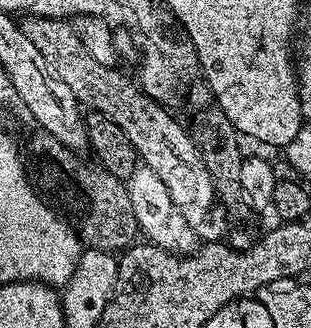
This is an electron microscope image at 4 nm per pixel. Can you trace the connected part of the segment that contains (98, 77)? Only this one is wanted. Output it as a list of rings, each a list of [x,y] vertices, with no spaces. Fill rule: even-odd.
[[[26,16],[21,19],[20,25],[24,36],[28,36],[28,40],[32,40],[36,48],[40,48],[40,56],[44,56],[52,73],[64,80],[68,88],[72,88],[72,96],[76,96],[76,100],[87,111],[103,114],[105,118],[124,128],[124,136],[132,140],[139,159],[145,166],[152,168],[156,176],[160,176],[164,188],[168,188],[168,196],[172,196],[172,204],[180,208],[180,216],[184,216],[184,220],[191,225],[199,241],[221,241],[229,229],[230,218],[214,191],[212,176],[208,176],[208,168],[191,131],[187,127],[185,130],[166,111],[169,109],[165,105],[148,97],[133,77],[125,78],[121,69],[97,62],[88,48],[84,48],[80,36],[76,36],[69,21]]]

